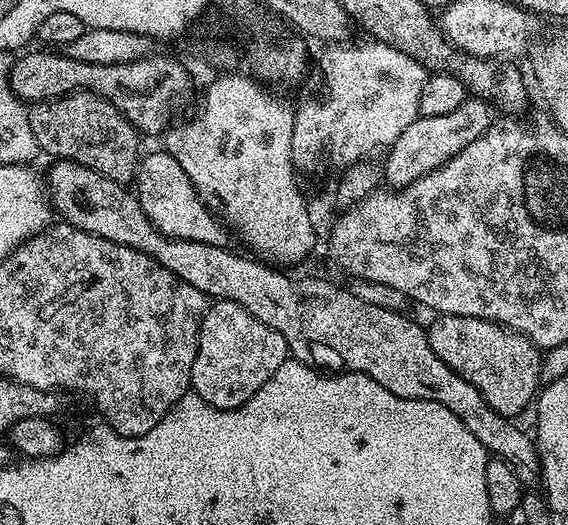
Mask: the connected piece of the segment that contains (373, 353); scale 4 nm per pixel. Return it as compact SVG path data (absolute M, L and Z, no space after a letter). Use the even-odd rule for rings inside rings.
M56 160L55 165L45 173L45 185L49 190L49 200L54 212L59 213L64 222L74 225L77 229L84 229L98 237L109 239L113 243L121 243L133 247L137 251L147 253L157 263L161 263L170 273L180 277L185 283L197 287L209 299L232 301L242 309L247 309L249 315L261 319L265 327L273 327L273 331L280 333L285 339L290 356L296 361L302 361L319 371L335 371L331 369L348 369L351 373L368 373L370 380L379 389L388 389L394 397L403 397L407 401L432 401L441 403L473 435L482 443L488 454L497 456L513 467L517 479L525 487L535 487L540 484L541 470L539 467L539 451L535 448L532 434L515 426L516 422L509 417L503 417L479 394L477 389L468 383L461 375L451 370L433 351L428 330L423 329L415 321L410 321L403 313L394 313L385 307L373 307L373 303L365 303L357 299L345 287L334 285L323 277L303 277L294 281L286 277L286 272L272 267L250 256L242 257L239 253L230 253L230 248L219 248L205 242L181 241L167 237L157 229L146 217L142 210L138 196L130 188L119 185L113 179L101 175L76 161Z

